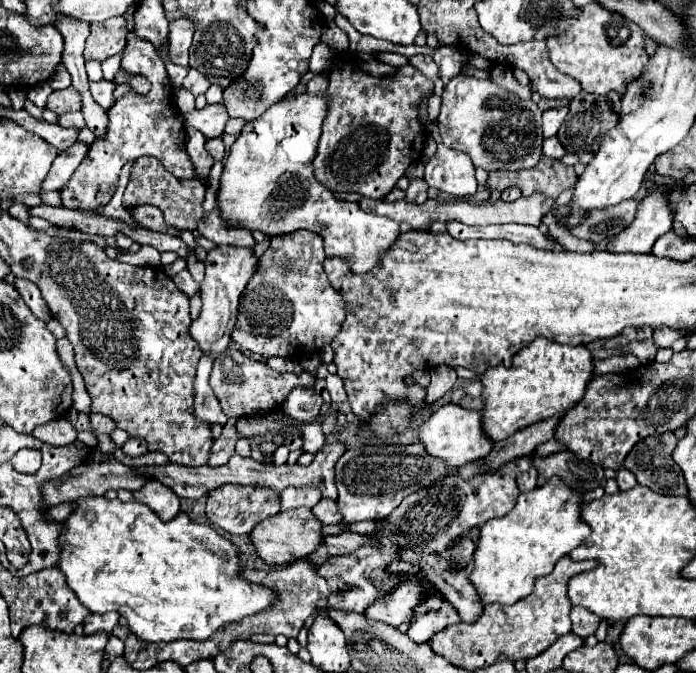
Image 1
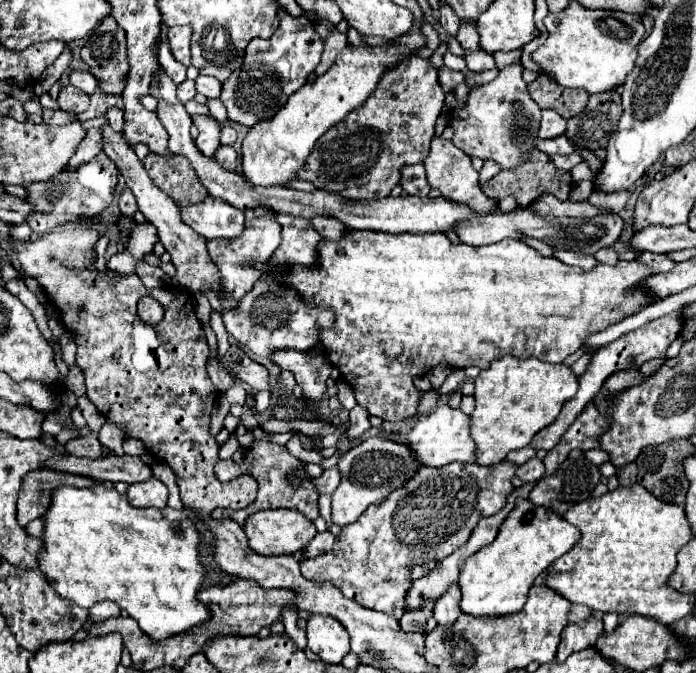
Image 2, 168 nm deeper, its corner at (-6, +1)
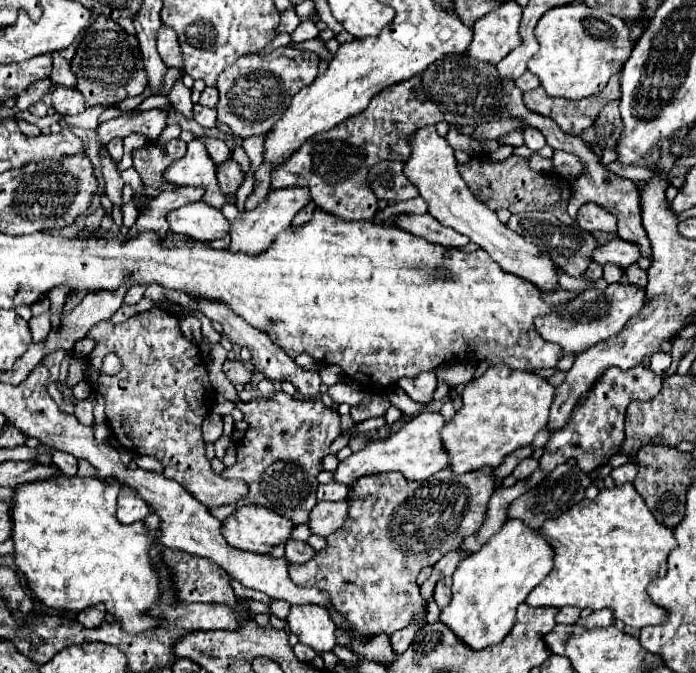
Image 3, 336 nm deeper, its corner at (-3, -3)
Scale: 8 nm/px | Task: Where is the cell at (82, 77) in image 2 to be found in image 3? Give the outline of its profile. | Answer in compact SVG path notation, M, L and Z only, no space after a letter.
M53 52L53 72L51 72L51 80L55 84L65 86L65 88L77 88L77 76L73 74L69 62L65 58L61 58L57 52Z

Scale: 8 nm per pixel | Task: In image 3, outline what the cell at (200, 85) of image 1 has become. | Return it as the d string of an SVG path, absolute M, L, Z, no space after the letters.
M205 88L201 92L201 98L199 98L199 104L207 106L207 108L215 108L217 106L217 88Z

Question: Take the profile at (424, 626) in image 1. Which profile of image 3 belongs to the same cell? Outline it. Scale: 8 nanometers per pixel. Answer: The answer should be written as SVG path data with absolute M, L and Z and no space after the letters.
M449 576L447 578L441 578L437 582L433 598L435 598L435 602L437 602L439 608L445 608L449 604L449 600L451 600L451 578Z

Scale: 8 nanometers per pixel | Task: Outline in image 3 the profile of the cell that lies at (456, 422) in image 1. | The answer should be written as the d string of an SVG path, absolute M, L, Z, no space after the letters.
M423 410L419 416L411 418L399 432L391 434L387 440L371 442L361 452L355 452L347 460L343 460L333 472L333 480L351 488L351 484L365 474L379 474L391 470L401 472L407 480L425 480L431 474L449 466L449 454L445 454L445 446L441 444L441 428L445 424L447 422L439 412Z

